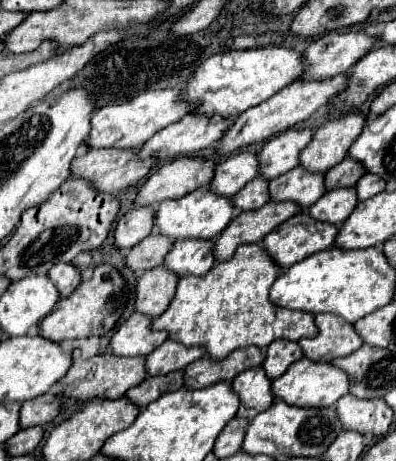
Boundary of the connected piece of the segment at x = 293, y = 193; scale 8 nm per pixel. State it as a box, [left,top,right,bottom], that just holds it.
[268,167,324,211]

